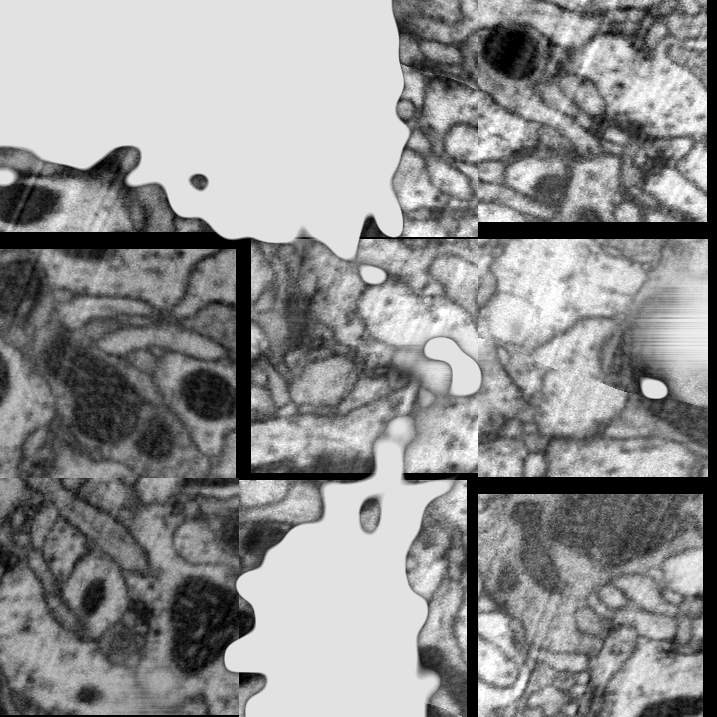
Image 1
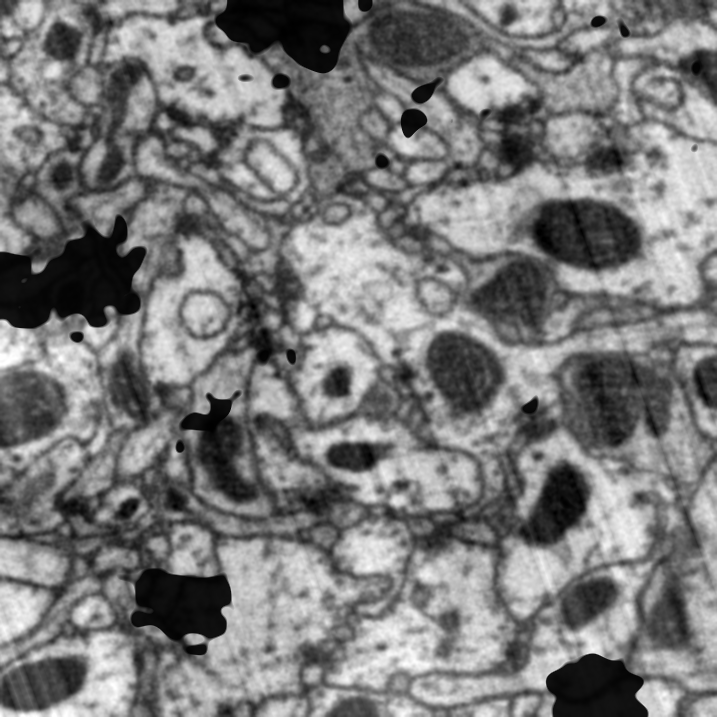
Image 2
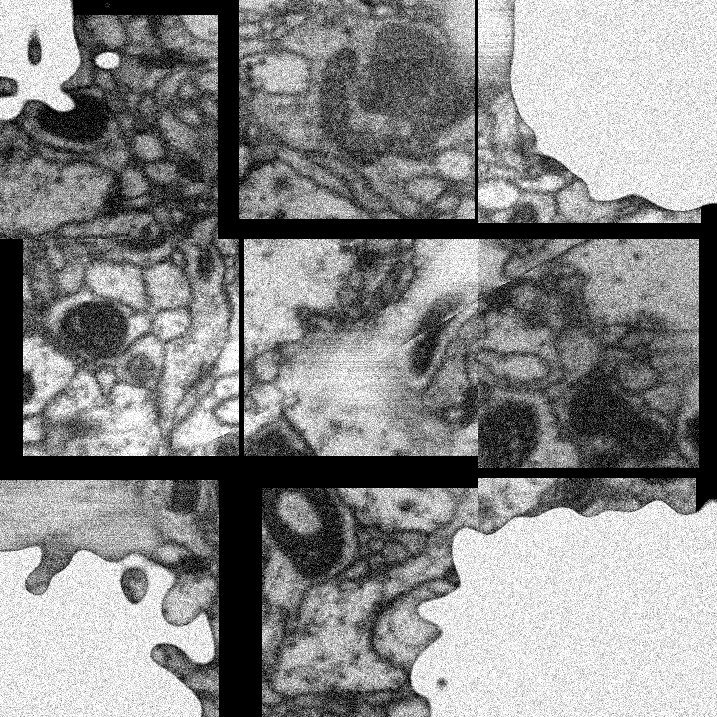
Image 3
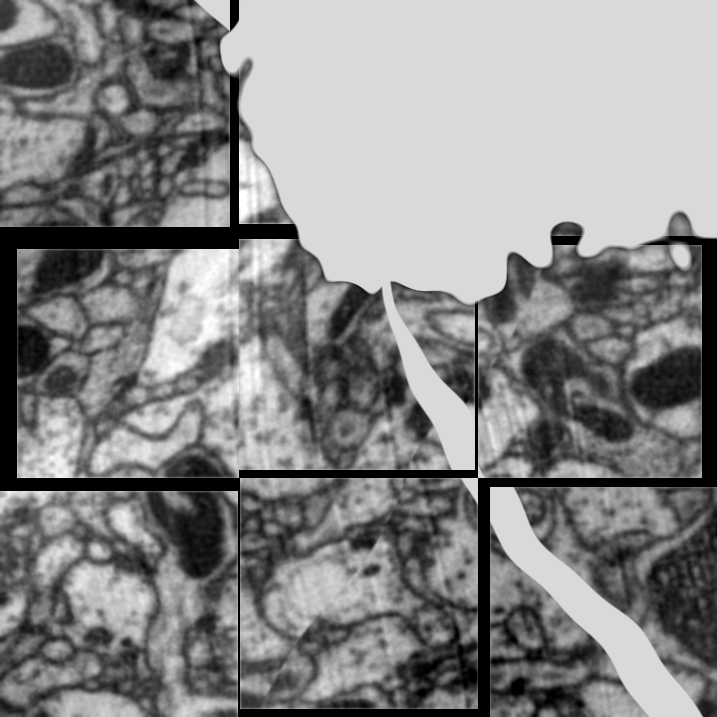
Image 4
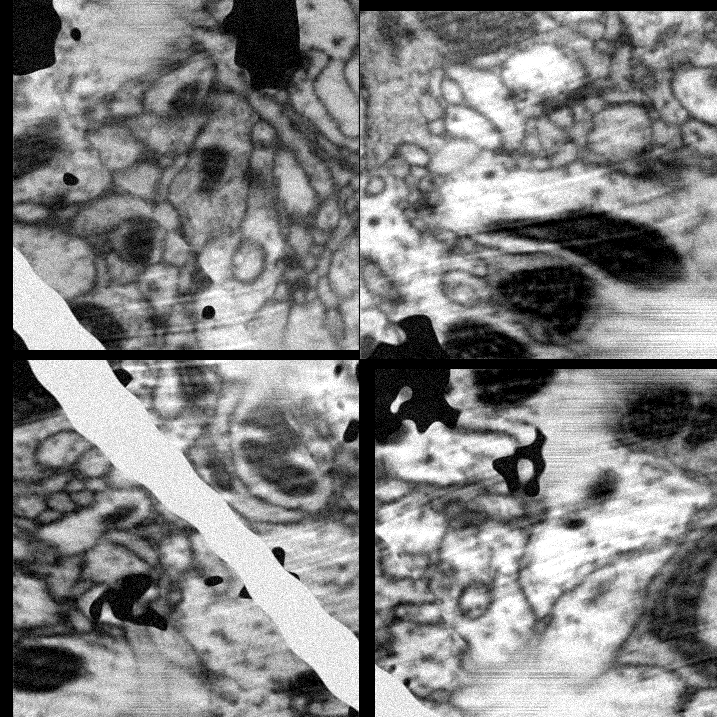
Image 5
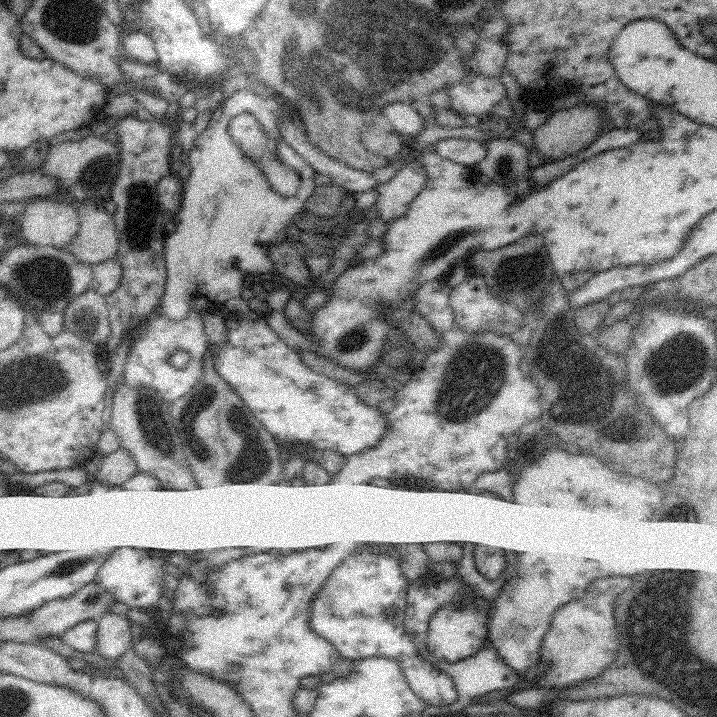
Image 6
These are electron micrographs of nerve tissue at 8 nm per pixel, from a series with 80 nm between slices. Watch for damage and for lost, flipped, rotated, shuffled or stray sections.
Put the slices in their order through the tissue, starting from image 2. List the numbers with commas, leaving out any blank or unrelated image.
2, 5, 1, 6, 3, 4

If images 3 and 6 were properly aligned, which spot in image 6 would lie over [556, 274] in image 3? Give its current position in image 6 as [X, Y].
[522, 230]

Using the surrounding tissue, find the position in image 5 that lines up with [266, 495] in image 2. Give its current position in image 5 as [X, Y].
[317, 486]

